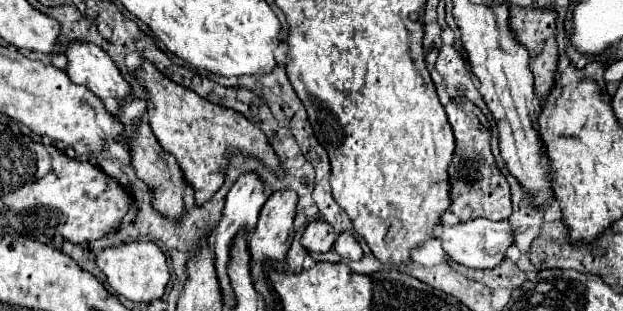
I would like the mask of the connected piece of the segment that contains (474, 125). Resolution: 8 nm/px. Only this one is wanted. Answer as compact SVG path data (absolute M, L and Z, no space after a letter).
M453 98L445 106L449 124L453 128L455 136L455 152L449 166L449 184L451 184L451 212L459 220L471 220L471 218L489 218L489 220L503 220L511 214L511 194L509 184L501 170L495 164L495 158L491 154L489 138L489 120L485 114L467 98Z

